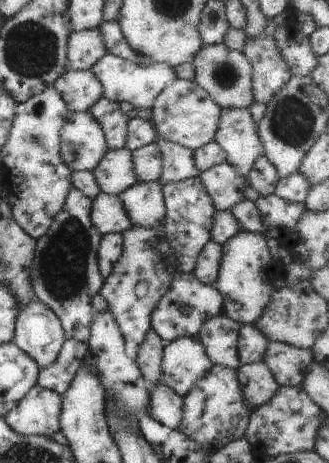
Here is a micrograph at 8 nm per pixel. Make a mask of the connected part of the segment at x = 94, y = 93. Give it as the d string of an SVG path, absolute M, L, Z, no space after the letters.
M68 70L53 85L69 112L88 112L104 95L91 70Z

